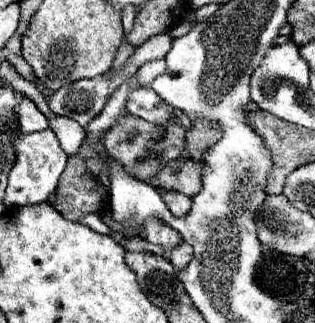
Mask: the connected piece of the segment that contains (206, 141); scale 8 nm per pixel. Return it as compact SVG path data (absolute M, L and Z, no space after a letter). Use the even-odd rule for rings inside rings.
M201 118L193 122L193 128L187 130L187 152L193 160L201 160L199 150L213 146L221 138L219 126L211 126L211 122L203 122Z

